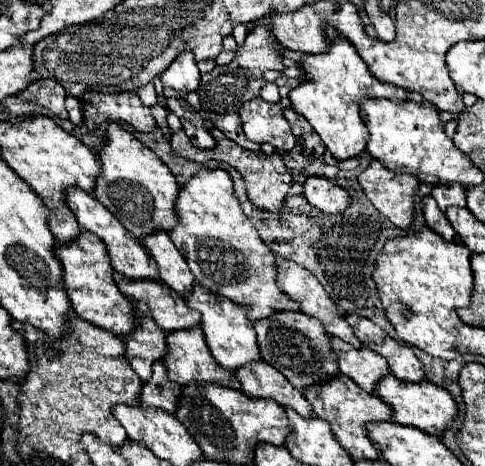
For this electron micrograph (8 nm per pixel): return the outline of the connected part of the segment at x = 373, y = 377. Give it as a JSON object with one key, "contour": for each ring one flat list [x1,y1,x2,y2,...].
{"contour":[[330,336,330,346,338,356,338,370,370,394,374,394,376,384,390,372,388,362,370,348,354,348,334,336]]}

